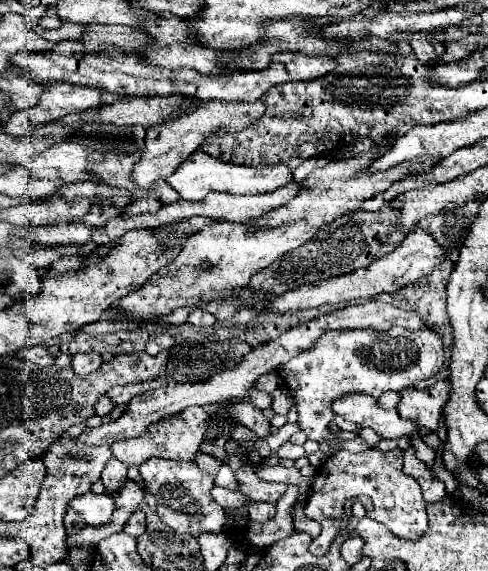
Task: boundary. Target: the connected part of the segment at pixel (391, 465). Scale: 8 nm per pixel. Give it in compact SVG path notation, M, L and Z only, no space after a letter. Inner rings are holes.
M369 448L367 452L361 452L361 454L351 454L341 450L323 462L317 478L313 480L311 492L313 488L321 486L325 502L319 502L319 506L327 506L327 508L337 508L341 496L347 496L347 500L367 496L371 498L371 504L373 504L373 510L367 512L371 520L385 524L397 538L417 540L417 536L423 536L427 528L425 500L421 496L421 490L415 478L403 472L403 464L403 450L381 452L377 448Z

